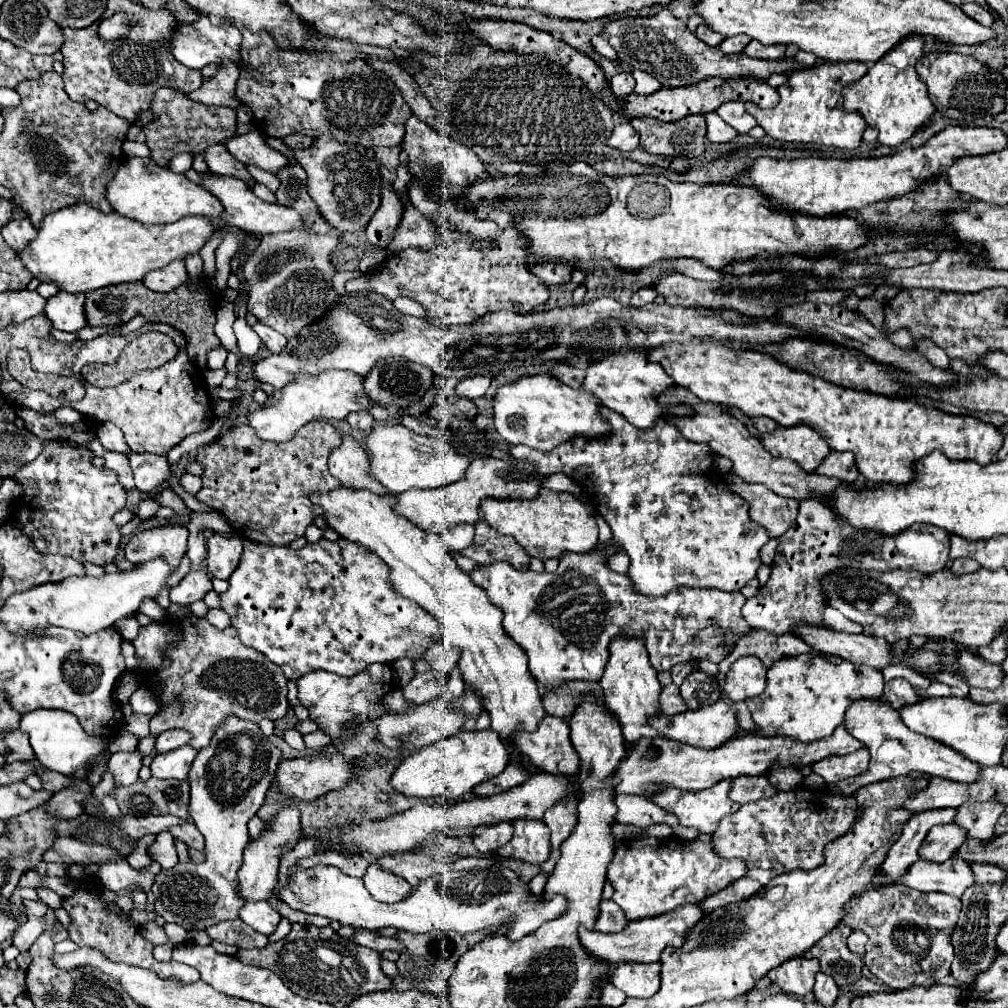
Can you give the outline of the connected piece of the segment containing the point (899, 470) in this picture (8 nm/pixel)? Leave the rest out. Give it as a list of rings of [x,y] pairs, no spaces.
[[[693,339],[687,343],[677,343],[677,351],[671,351],[671,345],[659,345],[649,351],[649,359],[663,365],[663,369],[669,373],[669,377],[675,379],[675,383],[687,387],[693,391],[699,399],[719,403],[719,405],[731,405],[741,409],[749,417],[765,415],[773,421],[777,421],[781,427],[793,427],[799,423],[805,423],[813,427],[833,451],[851,451],[855,453],[855,465],[861,471],[861,475],[871,483],[905,483],[911,479],[911,463],[915,459],[921,459],[929,455],[931,451],[939,449],[949,459],[973,459],[979,465],[989,465],[999,447],[1003,445],[1001,433],[975,417],[969,415],[951,415],[935,407],[923,407],[921,403],[913,399],[893,399],[883,395],[873,395],[869,391],[853,391],[845,387],[837,387],[825,379],[819,379],[805,371],[789,369],[787,365],[781,365],[773,357],[765,355],[761,363],[745,363],[739,361],[739,353],[753,353],[743,349],[731,349],[721,343],[701,341]]]

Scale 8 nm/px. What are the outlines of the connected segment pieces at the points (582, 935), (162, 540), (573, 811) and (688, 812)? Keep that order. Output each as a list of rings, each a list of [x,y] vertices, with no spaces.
[[[683,905],[669,913],[647,917],[641,921],[629,921],[627,927],[619,933],[599,933],[599,931],[587,931],[585,927],[577,929],[579,943],[585,947],[587,955],[597,961],[605,961],[611,965],[619,965],[625,961],[633,963],[653,963],[659,961],[659,955],[665,947],[681,947],[685,933],[703,917],[703,911],[697,905]]]
[[[161,525],[155,529],[139,531],[125,545],[125,557],[131,563],[149,561],[153,557],[165,557],[173,569],[179,567],[187,551],[189,531],[183,525]]]
[[[569,797],[569,799],[557,803],[555,807],[547,809],[543,821],[551,829],[551,857],[541,865],[541,871],[551,873],[561,855],[561,851],[559,851],[561,843],[571,835],[571,831],[577,825],[577,799]]]
[[[723,779],[715,783],[713,787],[705,791],[677,791],[669,789],[669,803],[667,799],[657,797],[655,803],[659,807],[669,809],[669,813],[675,813],[683,827],[695,827],[699,833],[713,833],[719,825],[719,821],[735,813],[739,809],[737,803],[729,801],[729,779]]]

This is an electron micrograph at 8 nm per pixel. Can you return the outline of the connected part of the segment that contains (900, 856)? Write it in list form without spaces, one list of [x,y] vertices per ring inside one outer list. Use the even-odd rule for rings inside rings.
[[[931,809],[931,811],[915,813],[903,825],[901,837],[891,845],[887,859],[881,863],[881,869],[887,873],[887,879],[885,881],[875,879],[871,883],[871,887],[881,887],[881,885],[887,885],[887,883],[895,881],[897,877],[901,877],[901,873],[905,873],[905,869],[909,869],[915,861],[919,861],[919,849],[927,837],[929,829],[933,825],[945,825],[945,823],[953,821],[955,815],[957,815],[955,809]]]

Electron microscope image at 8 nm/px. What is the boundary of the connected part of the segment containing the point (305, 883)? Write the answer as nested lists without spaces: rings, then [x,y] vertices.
[[[317,865],[313,869],[289,869],[289,883],[281,889],[279,897],[293,909],[323,915],[335,919],[343,925],[355,925],[363,929],[383,929],[395,927],[409,933],[431,933],[431,931],[455,931],[455,933],[473,933],[483,929],[499,931],[507,927],[507,939],[517,941],[543,921],[557,919],[565,913],[569,901],[563,895],[545,899],[545,895],[535,895],[529,889],[529,883],[523,881],[509,867],[493,869],[471,869],[471,871],[447,871],[435,877],[423,879],[403,901],[399,903],[381,903],[375,901],[369,891],[363,887],[363,881],[349,877],[337,867]]]

